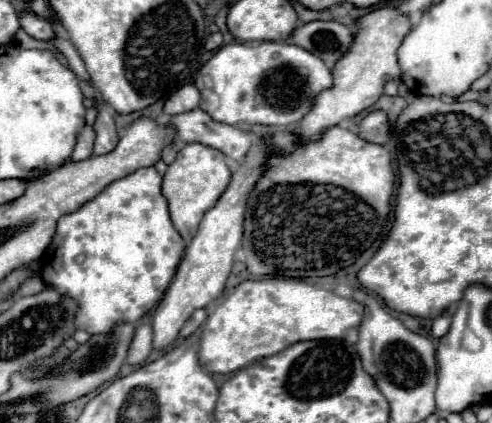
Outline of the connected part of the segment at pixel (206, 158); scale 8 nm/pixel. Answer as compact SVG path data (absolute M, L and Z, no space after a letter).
M188 143L184 145L174 163L168 167L164 181L162 181L162 195L168 201L168 211L174 229L182 235L184 241L190 241L196 235L198 223L202 221L204 213L216 205L220 195L226 191L230 183L230 167L226 165L226 157L222 151L206 147L202 143Z

